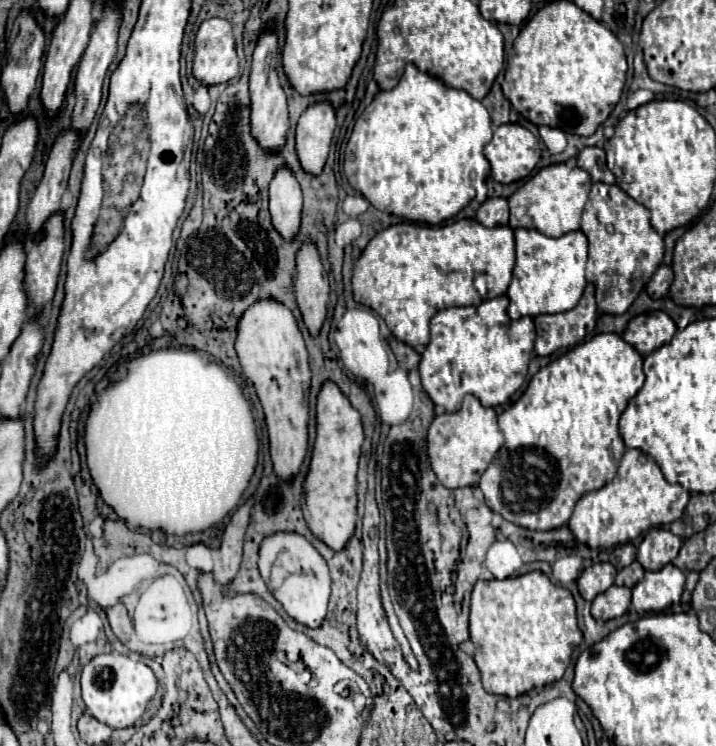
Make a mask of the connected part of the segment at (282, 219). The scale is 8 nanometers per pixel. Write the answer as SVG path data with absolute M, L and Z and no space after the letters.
M280 167L270 181L270 215L278 233L292 239L300 227L302 191L288 167Z

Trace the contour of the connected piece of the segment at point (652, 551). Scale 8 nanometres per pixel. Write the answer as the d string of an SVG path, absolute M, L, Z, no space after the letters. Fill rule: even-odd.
M650 529L640 547L638 547L638 555L636 561L646 569L646 571L656 571L662 569L664 565L672 563L672 559L678 555L682 547L682 539L676 537L670 531L664 529Z

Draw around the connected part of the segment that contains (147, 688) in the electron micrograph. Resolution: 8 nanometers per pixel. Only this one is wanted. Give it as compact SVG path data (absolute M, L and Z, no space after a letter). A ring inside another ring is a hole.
M116 651L94 657L82 671L82 699L88 711L112 729L132 727L152 703L156 689L156 675L146 663L132 661L130 657L120 655Z

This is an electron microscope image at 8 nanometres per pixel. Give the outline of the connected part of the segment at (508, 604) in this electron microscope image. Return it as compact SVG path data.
M530 571L518 577L478 581L472 589L470 603L470 641L476 647L474 661L482 675L482 685L488 693L518 697L534 687L544 687L562 679L572 651L582 643L582 631L576 619L576 601L564 587L556 587L546 573Z

